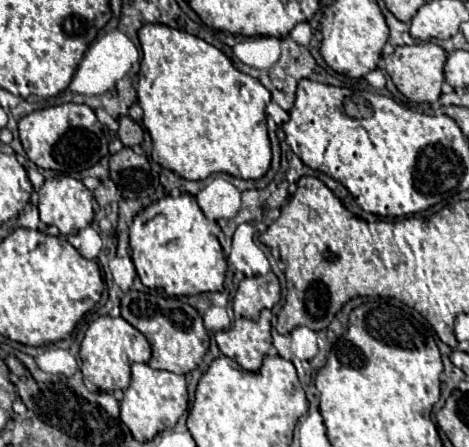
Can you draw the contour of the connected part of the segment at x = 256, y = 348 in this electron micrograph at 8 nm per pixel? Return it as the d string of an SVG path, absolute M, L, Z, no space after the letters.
M264 310L256 322L236 318L230 330L220 330L214 336L220 352L236 360L244 370L258 372L262 366L262 358L272 348L270 318L270 310Z

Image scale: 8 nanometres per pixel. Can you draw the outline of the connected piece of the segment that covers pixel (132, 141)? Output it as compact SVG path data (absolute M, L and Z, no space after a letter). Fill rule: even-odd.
M128 116L118 118L120 128L118 128L118 138L124 146L132 148L132 146L140 146L142 144L142 128Z

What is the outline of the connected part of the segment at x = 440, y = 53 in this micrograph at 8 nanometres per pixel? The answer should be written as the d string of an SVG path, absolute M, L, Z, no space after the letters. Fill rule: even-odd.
M420 42L412 46L398 46L394 54L386 58L386 72L396 84L398 92L404 94L412 102L436 102L440 96L440 88L444 84L444 62L446 52L434 42Z

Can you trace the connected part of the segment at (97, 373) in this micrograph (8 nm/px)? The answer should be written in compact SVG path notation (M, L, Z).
M102 316L94 320L80 344L80 358L82 358L82 374L88 378L96 388L114 392L126 390L130 384L130 366L134 362L148 362L150 360L150 344L134 326L130 326L124 318L110 318Z

